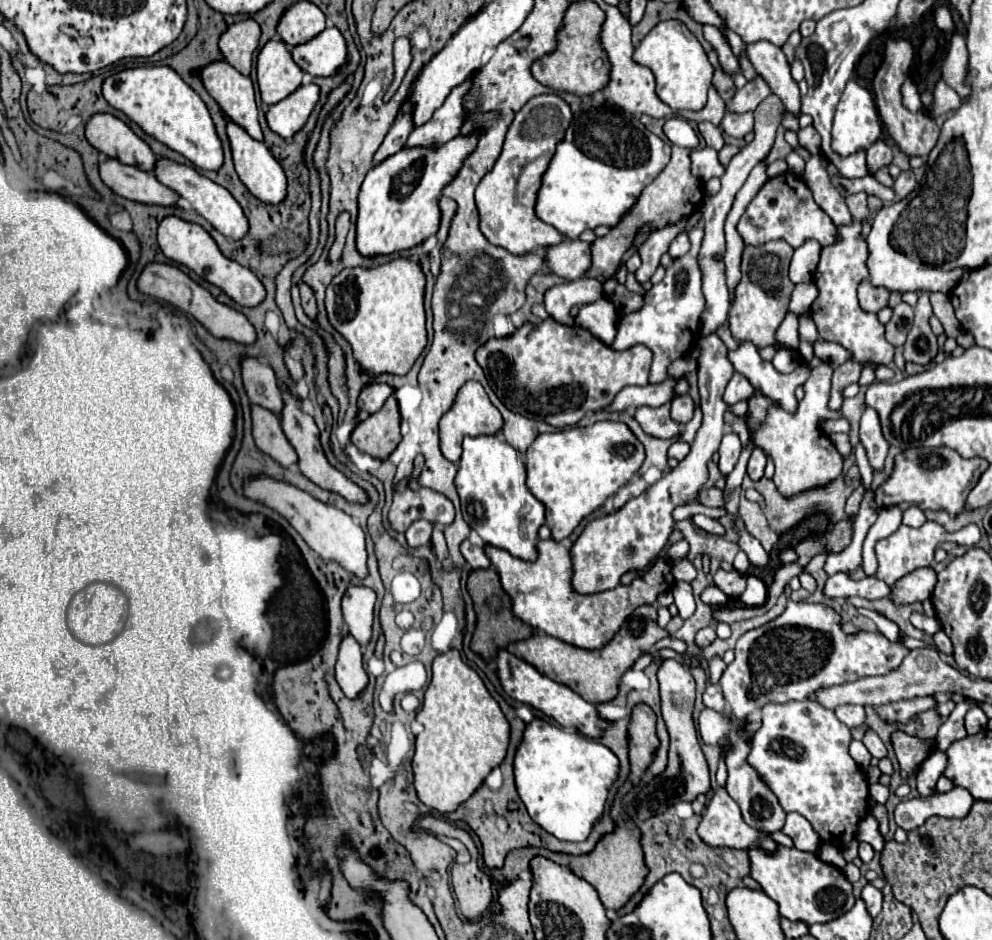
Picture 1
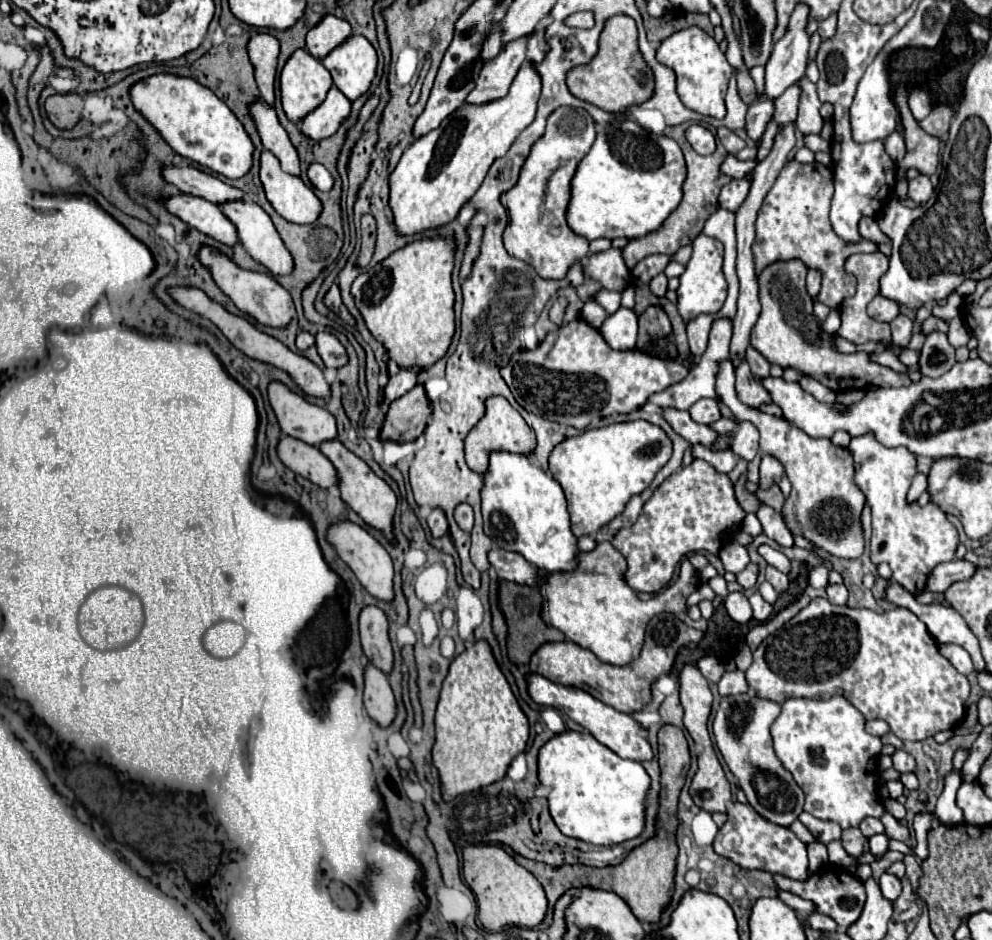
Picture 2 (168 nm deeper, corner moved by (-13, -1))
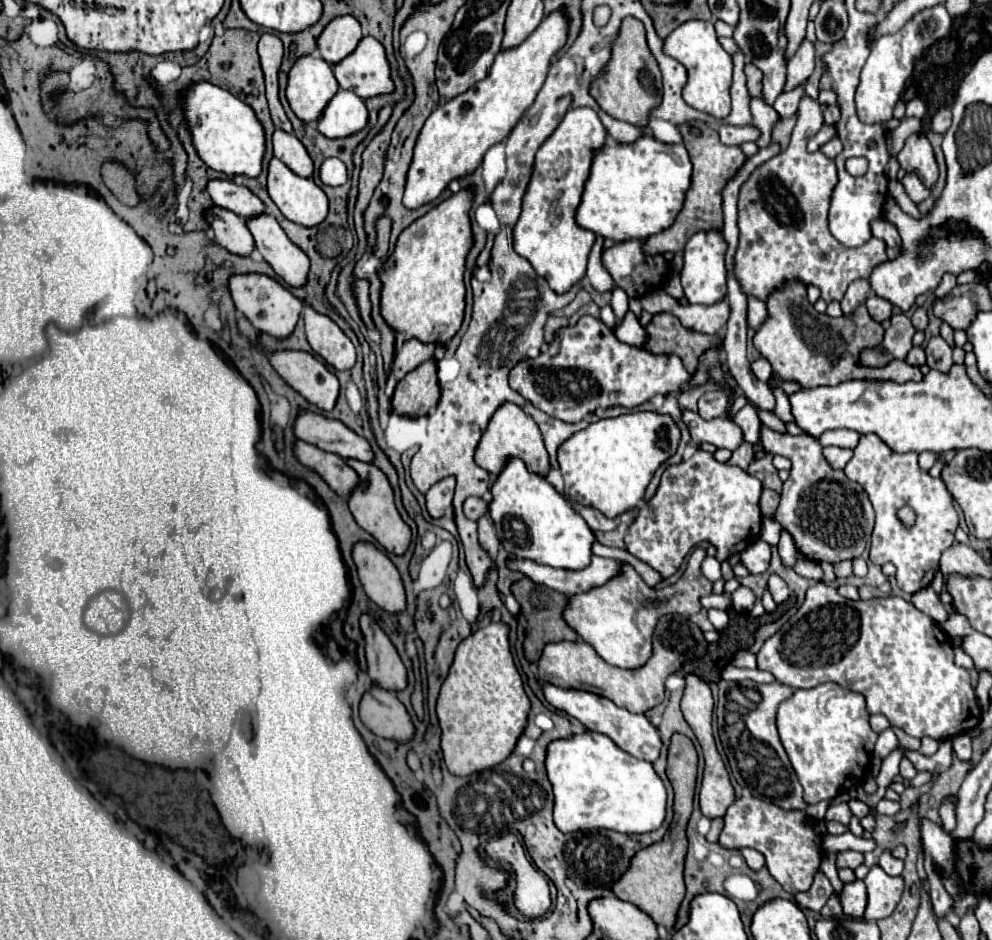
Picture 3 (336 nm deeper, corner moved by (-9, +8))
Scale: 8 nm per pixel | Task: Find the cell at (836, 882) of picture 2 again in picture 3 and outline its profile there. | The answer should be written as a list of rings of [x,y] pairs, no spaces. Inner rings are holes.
[[[855,880],[855,882],[849,882],[843,886],[843,890],[837,894],[839,902],[841,902],[841,908],[843,908],[843,914],[851,916],[851,918],[861,918],[863,910],[865,910],[865,884],[863,880]]]

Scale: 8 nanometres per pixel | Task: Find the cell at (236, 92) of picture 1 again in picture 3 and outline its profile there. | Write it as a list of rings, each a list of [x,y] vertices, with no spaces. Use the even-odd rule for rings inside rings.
[[[277,128],[273,132],[273,154],[295,174],[311,178],[313,174],[313,162],[305,150],[305,146],[289,132]]]

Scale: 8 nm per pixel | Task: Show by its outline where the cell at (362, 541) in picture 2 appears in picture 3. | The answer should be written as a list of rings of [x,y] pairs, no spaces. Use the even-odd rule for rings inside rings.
[[[355,542],[353,560],[365,594],[387,612],[401,612],[405,608],[405,590],[401,576],[385,552],[371,542]]]

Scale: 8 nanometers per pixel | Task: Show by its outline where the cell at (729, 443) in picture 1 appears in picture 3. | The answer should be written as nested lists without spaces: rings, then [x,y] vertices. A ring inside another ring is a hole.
[[[747,404],[745,408],[741,408],[735,416],[733,422],[743,430],[743,440],[749,444],[755,444],[759,440],[759,428],[761,428],[761,420],[755,412],[755,408],[751,404]]]

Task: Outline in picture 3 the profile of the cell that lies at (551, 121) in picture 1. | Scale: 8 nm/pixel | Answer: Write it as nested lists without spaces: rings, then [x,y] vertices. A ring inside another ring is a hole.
[[[571,108],[555,128],[555,132],[539,146],[535,154],[535,164],[531,172],[531,180],[527,184],[523,202],[521,202],[521,214],[513,226],[513,248],[519,256],[527,258],[535,272],[549,282],[549,286],[555,292],[565,292],[569,286],[579,282],[585,276],[587,256],[595,242],[595,234],[589,230],[583,230],[575,222],[575,210],[581,202],[581,190],[585,186],[585,178],[589,176],[589,158],[597,146],[605,144],[605,126],[601,124],[599,116],[591,108]]]

